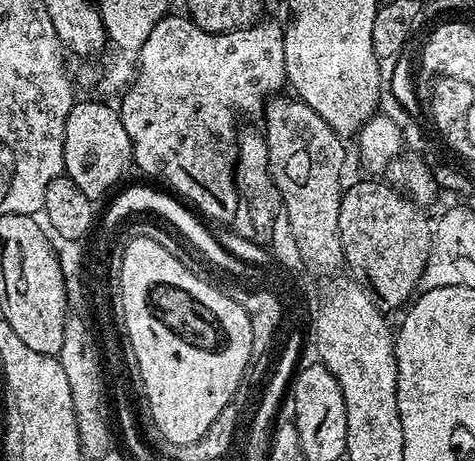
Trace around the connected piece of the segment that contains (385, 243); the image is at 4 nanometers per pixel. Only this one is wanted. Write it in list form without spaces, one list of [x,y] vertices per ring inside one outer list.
[[[355,182],[346,187],[341,200],[341,216],[337,216],[337,228],[341,232],[341,248],[346,269],[351,269],[356,279],[366,286],[372,298],[384,311],[398,306],[406,307],[416,297],[419,281],[425,272],[425,264],[431,251],[432,219],[427,219],[422,209],[411,201],[406,193],[394,190],[383,182]]]

